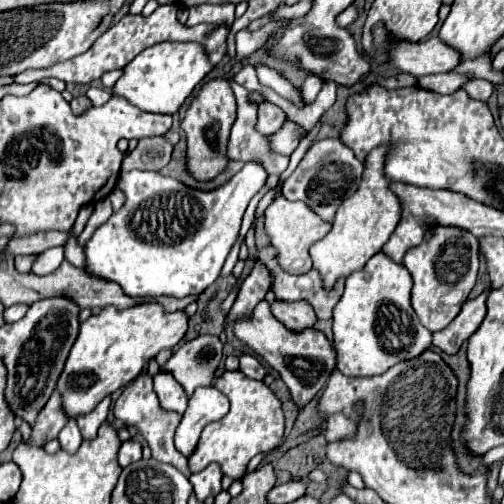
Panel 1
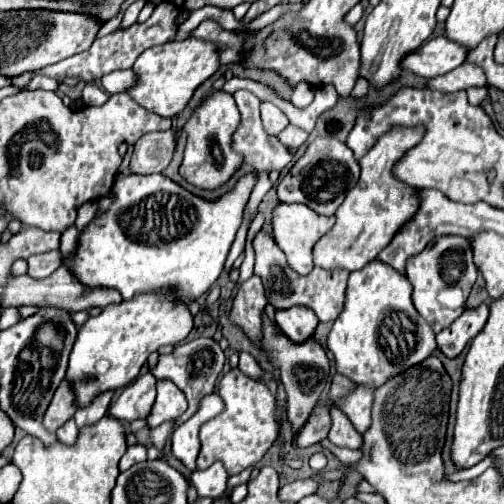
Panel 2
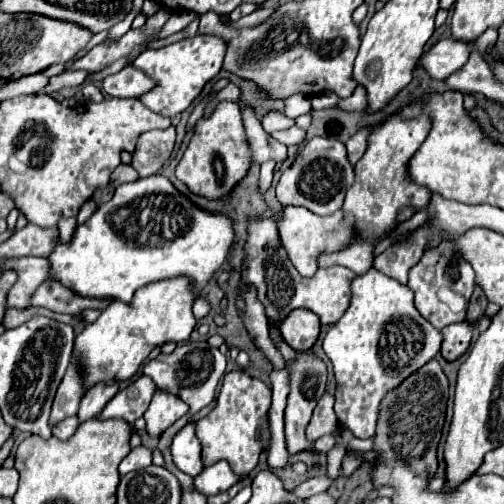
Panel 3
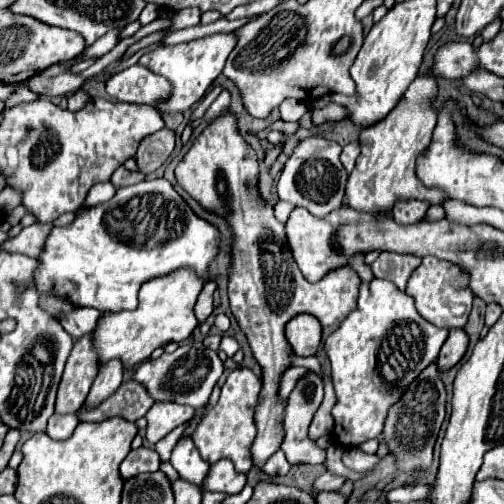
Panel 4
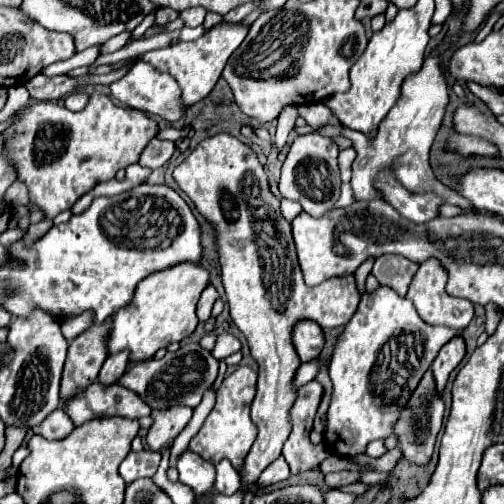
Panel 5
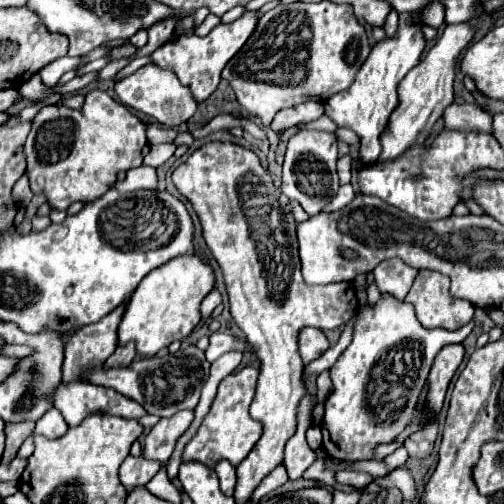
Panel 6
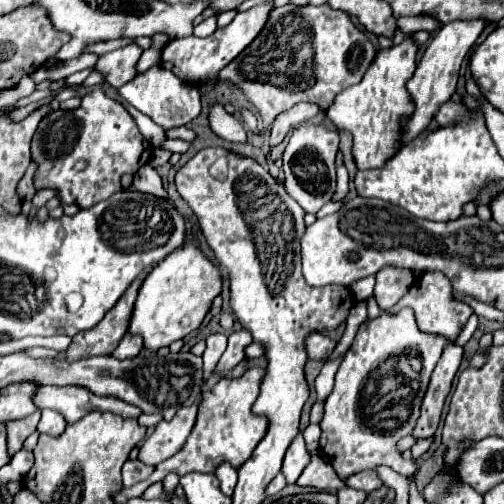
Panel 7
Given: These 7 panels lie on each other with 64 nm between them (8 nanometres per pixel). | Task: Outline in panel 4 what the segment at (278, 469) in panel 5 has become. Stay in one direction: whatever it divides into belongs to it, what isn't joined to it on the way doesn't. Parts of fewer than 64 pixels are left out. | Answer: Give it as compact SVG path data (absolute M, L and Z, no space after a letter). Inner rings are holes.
M276 450L264 464L264 472L270 476L278 476L278 474L288 474L290 470L290 462L286 460L282 450Z

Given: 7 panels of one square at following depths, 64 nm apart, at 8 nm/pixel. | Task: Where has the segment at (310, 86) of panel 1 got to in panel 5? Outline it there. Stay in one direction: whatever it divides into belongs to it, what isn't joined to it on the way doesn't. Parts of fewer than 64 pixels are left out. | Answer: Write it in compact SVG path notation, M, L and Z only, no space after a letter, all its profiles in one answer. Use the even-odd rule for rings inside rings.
M284 106L280 116L278 116L278 130L276 130L276 150L282 150L282 146L286 144L286 138L290 134L290 130L294 128L298 118L298 108L296 106Z

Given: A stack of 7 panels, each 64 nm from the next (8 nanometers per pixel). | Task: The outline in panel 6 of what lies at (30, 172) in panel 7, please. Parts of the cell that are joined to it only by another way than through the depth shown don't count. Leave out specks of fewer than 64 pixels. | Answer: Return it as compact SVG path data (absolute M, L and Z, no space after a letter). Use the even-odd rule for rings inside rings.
M22 176L22 178L14 184L14 188L12 188L12 198L14 198L14 202L16 202L18 206L26 206L26 204L32 200L32 192L30 192L30 188L28 188L28 178L26 178L26 176Z

